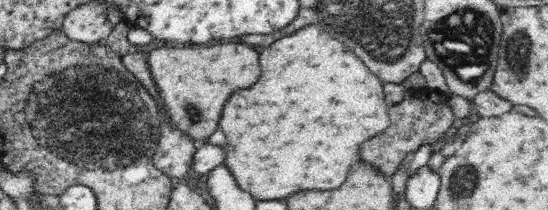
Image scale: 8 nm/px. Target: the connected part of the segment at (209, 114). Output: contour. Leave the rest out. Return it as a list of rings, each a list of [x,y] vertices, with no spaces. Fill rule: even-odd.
[[[243,42],[161,45],[149,53],[147,62],[172,127],[191,136],[196,144],[217,131],[227,97],[237,89],[251,87],[261,77],[259,53]]]

